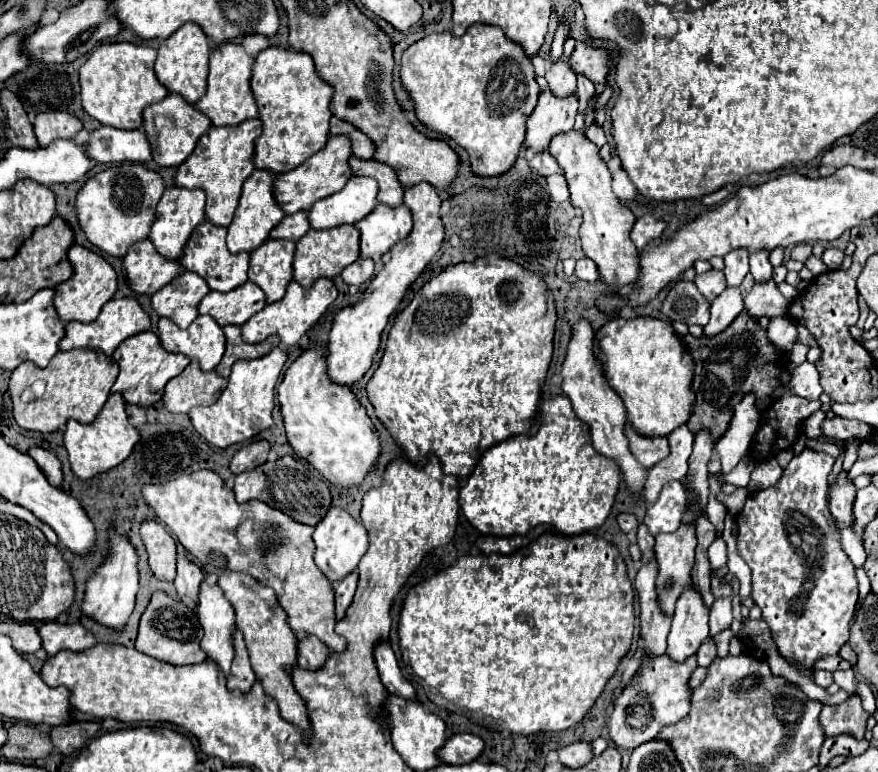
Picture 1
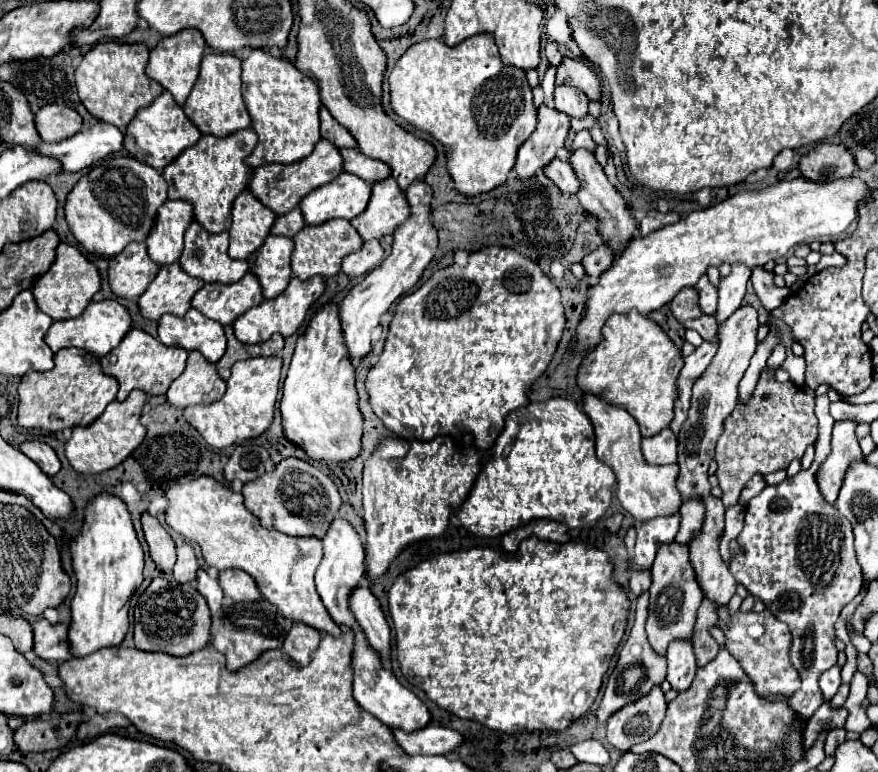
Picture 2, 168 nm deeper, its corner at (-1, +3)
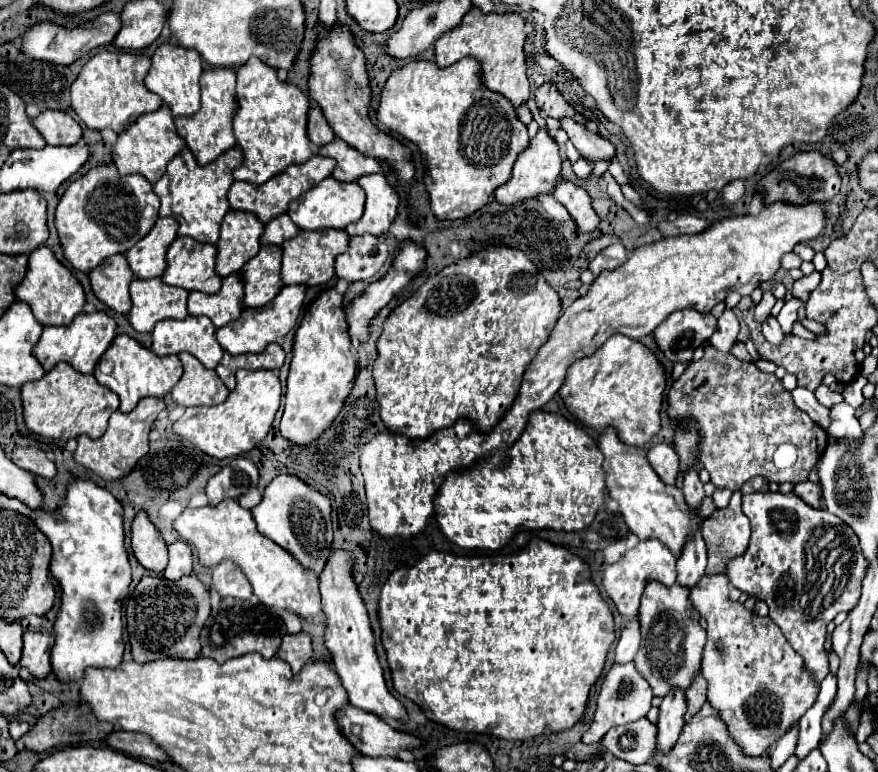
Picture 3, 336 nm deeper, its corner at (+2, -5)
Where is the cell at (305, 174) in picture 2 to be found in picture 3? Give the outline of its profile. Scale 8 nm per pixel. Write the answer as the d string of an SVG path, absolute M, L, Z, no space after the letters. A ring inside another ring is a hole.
M311 156L307 162L303 164L291 164L285 172L269 178L265 184L249 184L249 182L233 182L233 186L227 192L227 200L231 210L243 210L243 212L251 212L255 214L263 224L277 218L279 214L287 212L287 206L299 198L303 192L307 192L309 188L313 188L313 184L319 184L321 180L325 180L327 176L331 176L333 172L333 160L325 158L325 156Z

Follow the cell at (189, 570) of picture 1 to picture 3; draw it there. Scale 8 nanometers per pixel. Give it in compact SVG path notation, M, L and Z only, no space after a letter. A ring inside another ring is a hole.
M175 540L173 544L169 544L169 564L163 576L177 580L187 574L191 574L191 546L183 540Z

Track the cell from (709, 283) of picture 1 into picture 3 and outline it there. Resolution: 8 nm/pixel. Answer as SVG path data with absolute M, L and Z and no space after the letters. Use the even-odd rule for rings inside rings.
M677 310L669 316L669 322L657 326L653 340L667 360L691 362L693 350L705 344L717 330L717 318L713 314L701 314L697 310Z

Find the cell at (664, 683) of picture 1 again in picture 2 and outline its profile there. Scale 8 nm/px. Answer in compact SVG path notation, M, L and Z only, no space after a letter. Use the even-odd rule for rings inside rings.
M654 686L646 696L630 702L608 718L608 742L618 750L628 752L634 744L644 742L656 734L666 708L668 700L664 696L664 690L660 686Z

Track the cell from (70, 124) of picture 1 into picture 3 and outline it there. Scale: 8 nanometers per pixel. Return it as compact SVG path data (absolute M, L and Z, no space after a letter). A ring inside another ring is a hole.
M45 110L35 120L33 126L41 132L51 146L73 146L81 138L81 126L61 110Z

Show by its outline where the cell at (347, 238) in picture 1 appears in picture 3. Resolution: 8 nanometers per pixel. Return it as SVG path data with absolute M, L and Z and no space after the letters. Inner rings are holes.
M321 228L313 232L299 232L297 236L283 242L283 266L281 266L281 280L283 284L305 284L317 286L325 284L335 276L335 256L343 254L349 246L349 234L345 230L335 228Z

